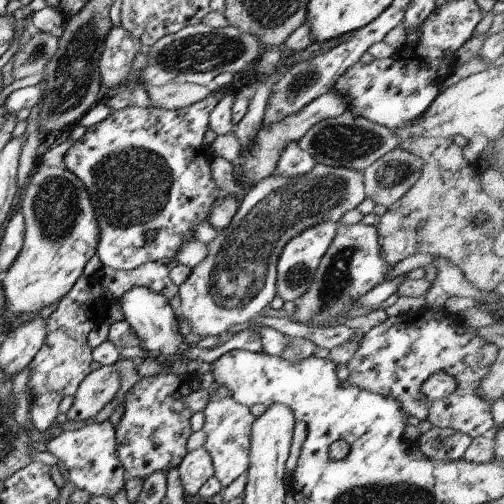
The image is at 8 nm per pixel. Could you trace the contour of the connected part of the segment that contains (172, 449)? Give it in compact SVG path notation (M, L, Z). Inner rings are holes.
M175 374L143 376L125 393L123 414L121 414L119 422L113 426L113 430L115 430L115 444L117 444L117 460L119 460L124 473L130 476L131 479L145 479L153 472L157 472L157 470L161 470L161 472L165 470L167 473L167 470L176 468L179 462L183 460L183 456L186 454L185 442L192 434L188 422L192 414L189 412L189 408L185 406L185 402L183 402L183 398L192 392L189 389L191 379L193 377L175 376Z

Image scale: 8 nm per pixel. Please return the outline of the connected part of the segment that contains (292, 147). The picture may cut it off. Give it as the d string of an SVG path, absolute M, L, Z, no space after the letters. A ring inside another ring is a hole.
M297 140L289 142L279 158L277 158L277 164L273 168L273 176L285 176L285 178L291 178L291 176L303 176L303 174L309 173L309 170L315 166L315 160L311 156L304 152L299 146L297 146Z

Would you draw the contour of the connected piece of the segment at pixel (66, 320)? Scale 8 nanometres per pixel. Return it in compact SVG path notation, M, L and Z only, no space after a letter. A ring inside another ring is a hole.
M149 262L129 271L113 269L104 272L101 269L91 278L81 275L69 292L61 298L57 308L45 318L45 340L27 366L29 380L26 389L30 399L51 392L57 392L63 397L74 396L79 384L91 373L89 365L92 362L92 349L87 345L89 332L109 316L117 298L126 294L133 286L143 286L171 301L177 299L178 286L169 280L168 274L168 269L163 264ZM101 292L105 292L105 296L101 296Z

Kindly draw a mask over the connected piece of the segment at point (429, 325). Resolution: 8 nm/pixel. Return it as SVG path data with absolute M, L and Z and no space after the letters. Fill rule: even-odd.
M427 310L409 311L397 316L388 316L383 322L373 326L369 332L362 334L357 350L347 362L349 376L347 376L346 382L357 386L357 388L365 388L369 392L375 392L375 394L393 396L395 400L401 402L405 409L406 418L412 416L418 421L427 420L432 427L458 431L473 439L495 425L491 419L491 412L489 412L492 404L479 398L477 392L479 392L479 384L481 384L483 376L489 372L489 366L493 364L497 352L498 349L495 344L479 338L475 334L475 330L469 326L465 327L455 316L449 313L441 314L439 320L435 320ZM435 372L449 374L457 384L453 393L443 400L428 397L427 394L422 394L420 390L421 384Z

